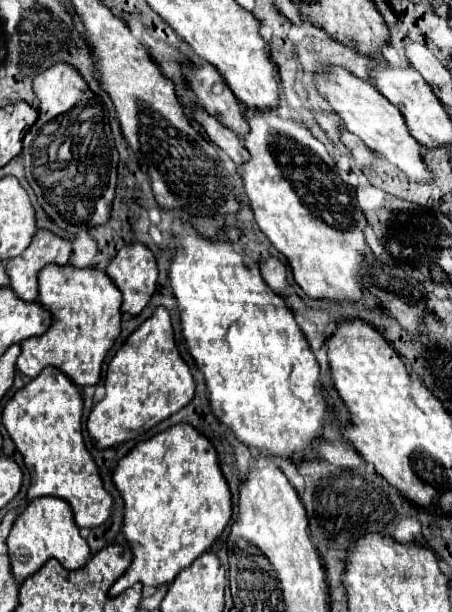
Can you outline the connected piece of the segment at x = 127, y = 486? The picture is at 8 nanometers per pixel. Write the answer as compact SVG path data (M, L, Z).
M177 424L145 442L139 442L125 458L119 460L111 480L123 498L121 532L133 558L129 570L115 582L115 586L109 588L109 596L117 596L137 582L147 586L171 584L177 572L191 566L195 558L211 548L215 538L231 520L231 492L219 470L215 448L189 424Z

